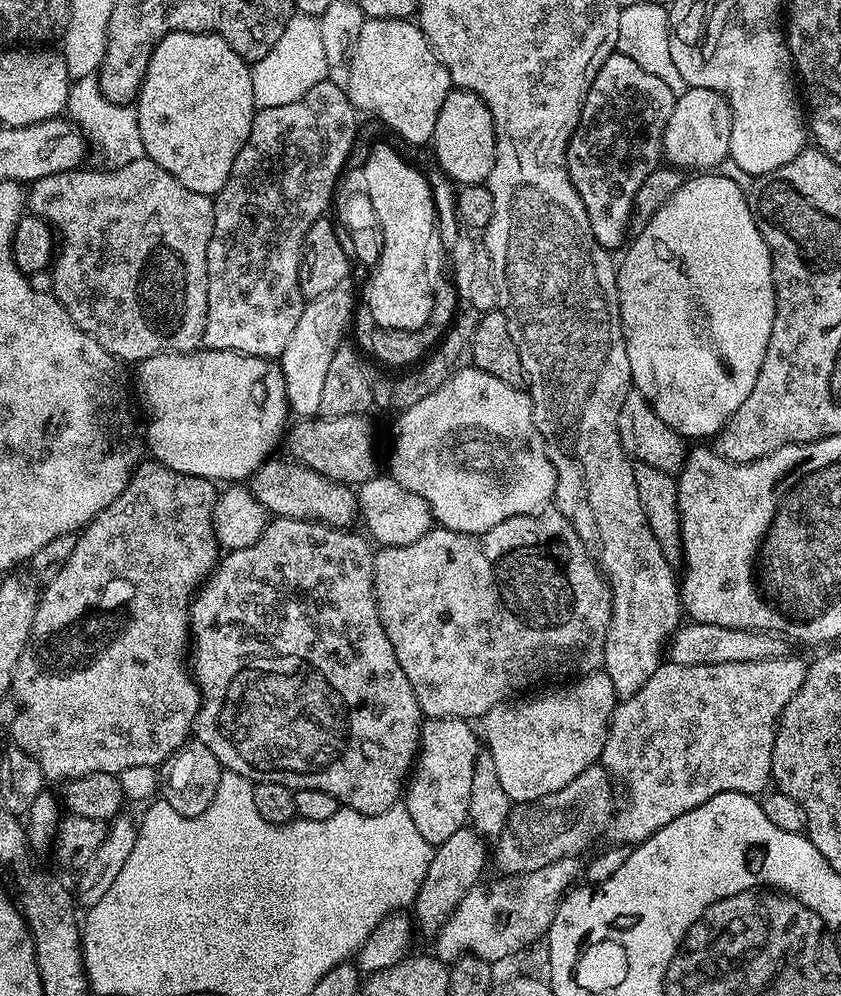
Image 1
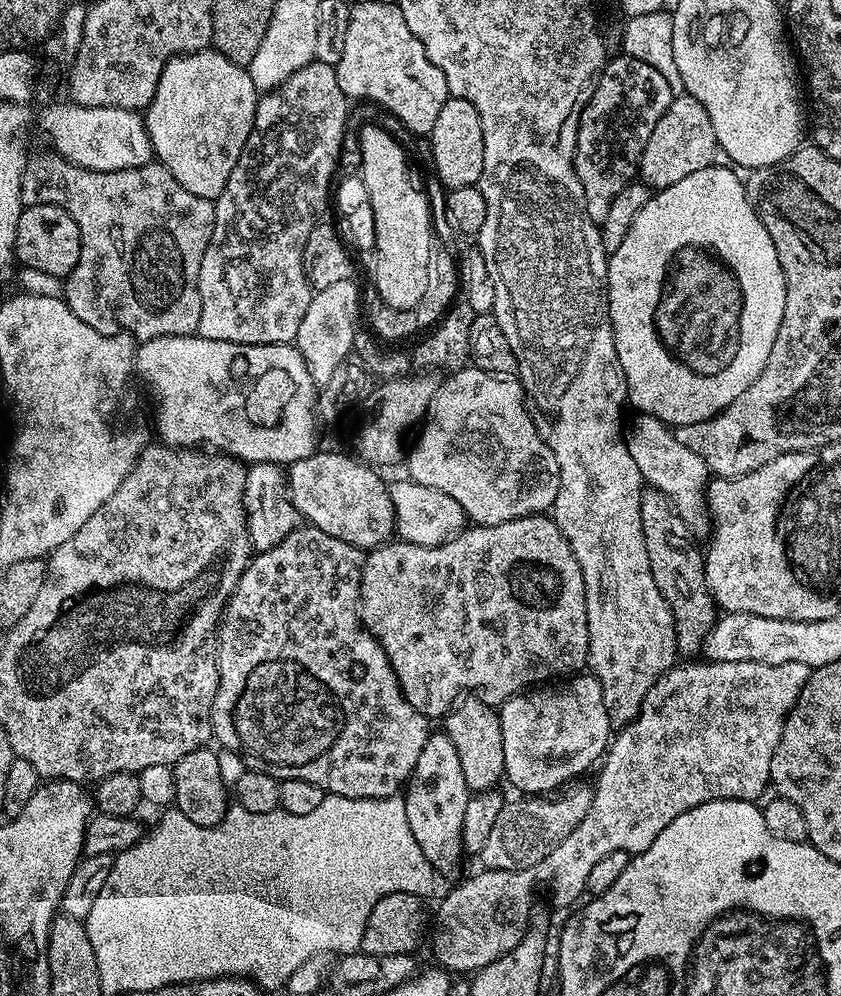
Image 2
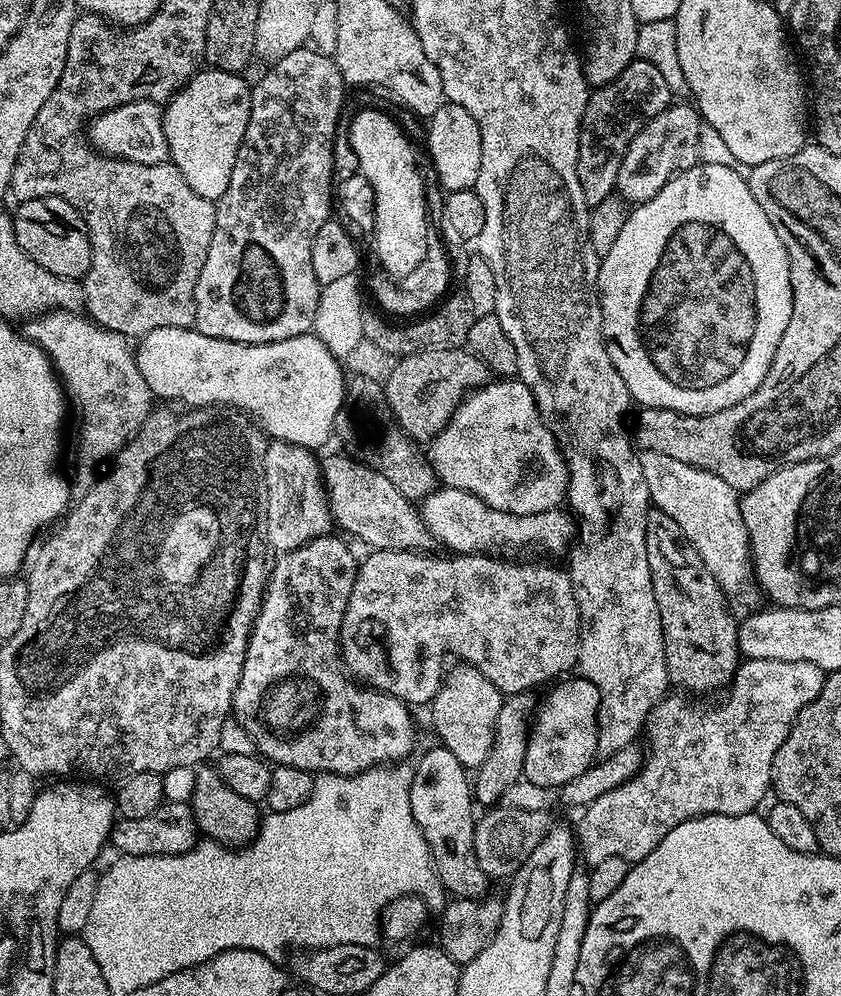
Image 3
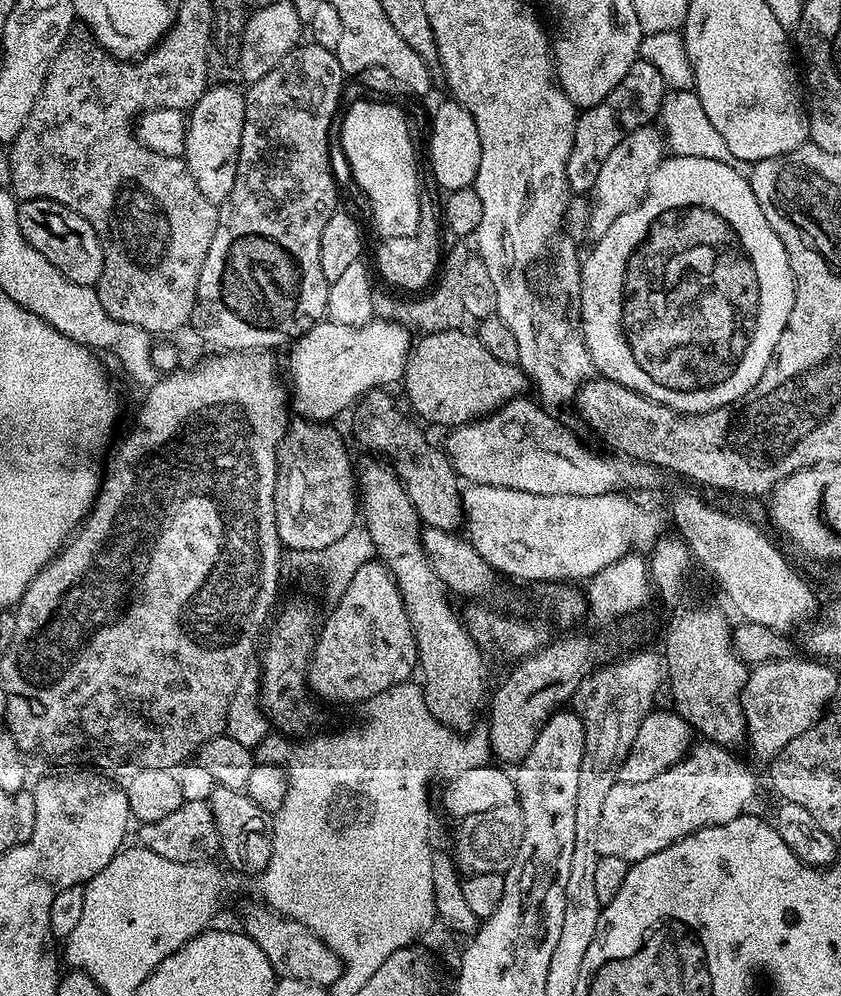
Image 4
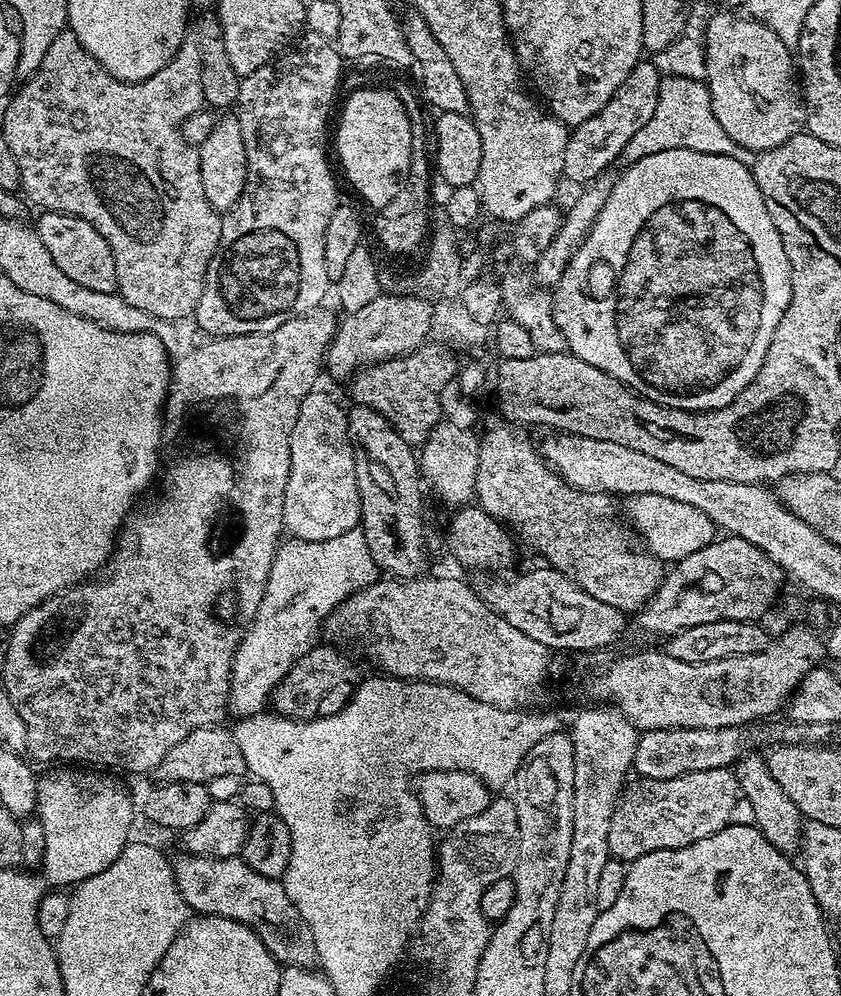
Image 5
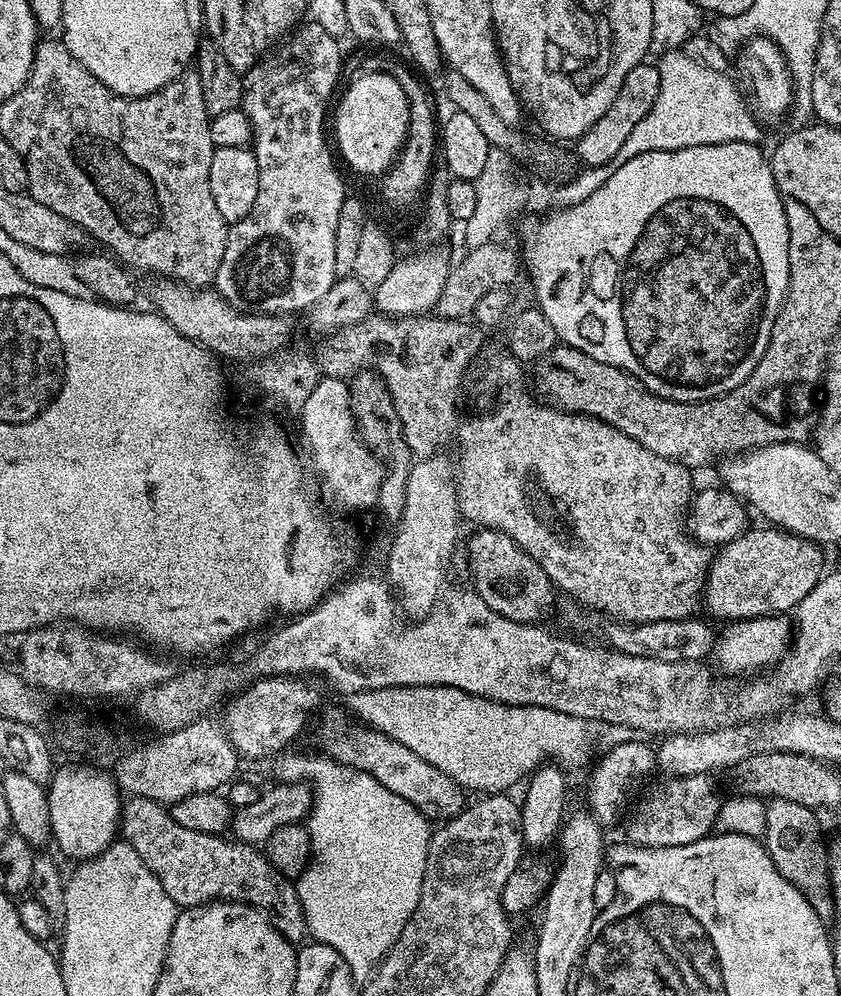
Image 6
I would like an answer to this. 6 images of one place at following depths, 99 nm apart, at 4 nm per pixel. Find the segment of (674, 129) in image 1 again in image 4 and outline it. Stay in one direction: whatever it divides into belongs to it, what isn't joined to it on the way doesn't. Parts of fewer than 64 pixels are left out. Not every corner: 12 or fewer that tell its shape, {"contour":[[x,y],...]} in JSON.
{"contour":[[653,125],[610,150],[588,193],[587,231],[600,240],[640,204],[664,158]]}

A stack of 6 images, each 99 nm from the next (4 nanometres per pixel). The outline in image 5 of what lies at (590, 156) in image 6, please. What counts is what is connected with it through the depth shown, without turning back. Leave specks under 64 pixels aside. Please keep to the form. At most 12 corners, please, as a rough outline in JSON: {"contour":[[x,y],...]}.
{"contour":[[651,59],[569,131],[565,181],[585,186],[619,161],[658,106]]}

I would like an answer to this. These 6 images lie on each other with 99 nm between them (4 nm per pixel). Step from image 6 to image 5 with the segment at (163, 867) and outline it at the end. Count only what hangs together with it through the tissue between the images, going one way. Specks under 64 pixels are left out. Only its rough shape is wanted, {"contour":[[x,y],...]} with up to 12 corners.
{"contour":[[180,854],[193,913],[252,928],[282,966],[317,963],[283,883],[240,856]]}

